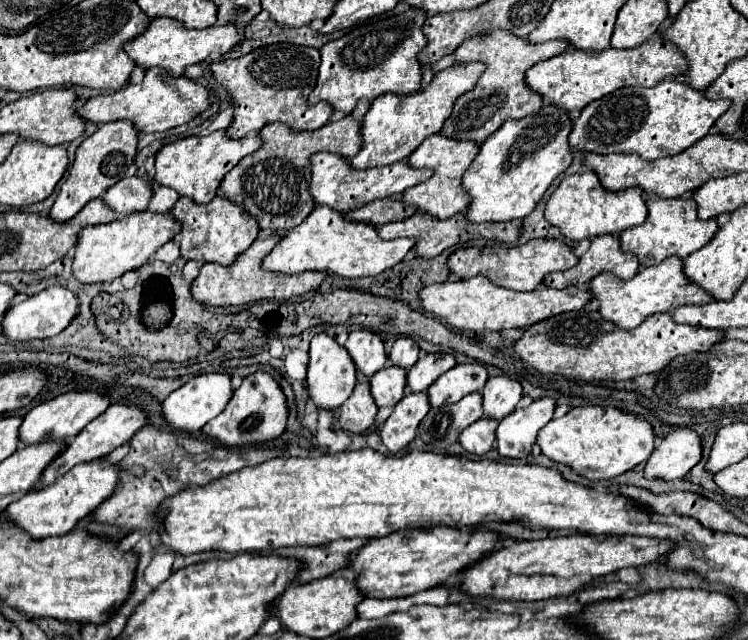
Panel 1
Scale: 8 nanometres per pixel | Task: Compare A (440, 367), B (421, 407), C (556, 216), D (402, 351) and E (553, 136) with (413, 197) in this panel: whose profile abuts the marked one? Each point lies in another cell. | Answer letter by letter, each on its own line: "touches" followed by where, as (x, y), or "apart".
A: apart
B: apart
C: apart
D: apart
E: touches (463, 175)

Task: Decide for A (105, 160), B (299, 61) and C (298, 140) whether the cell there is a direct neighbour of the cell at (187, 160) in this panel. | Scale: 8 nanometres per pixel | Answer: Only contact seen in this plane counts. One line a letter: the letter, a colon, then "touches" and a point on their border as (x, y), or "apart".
A: apart
B: touches (238, 138)
C: touches (239, 161)

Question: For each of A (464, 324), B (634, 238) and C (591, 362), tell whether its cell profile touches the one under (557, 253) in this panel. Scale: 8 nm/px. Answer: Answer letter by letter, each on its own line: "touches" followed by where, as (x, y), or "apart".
A: touches (501, 286)
B: apart
C: apart

